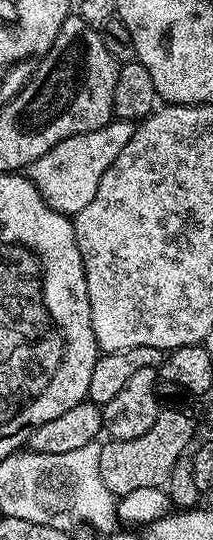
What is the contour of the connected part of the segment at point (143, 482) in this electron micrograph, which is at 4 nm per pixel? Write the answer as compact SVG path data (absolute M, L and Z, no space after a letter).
M162 409L155 424L151 424L151 429L143 432L143 436L135 436L135 440L109 440L106 446L100 447L99 476L103 476L103 484L107 484L115 496L136 492L139 488L164 487L171 468L175 468L177 461L190 449L192 438L193 422L183 411Z

